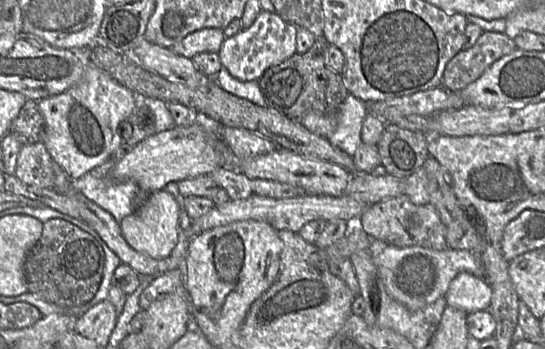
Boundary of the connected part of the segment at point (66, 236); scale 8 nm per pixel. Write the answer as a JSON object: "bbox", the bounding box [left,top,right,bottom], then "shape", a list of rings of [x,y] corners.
{"bbox":[24,219,105,308],"shape":[[[49,219],[24,262],[28,291],[60,308],[80,308],[96,295],[105,262],[104,249],[92,235],[64,219]]]}

